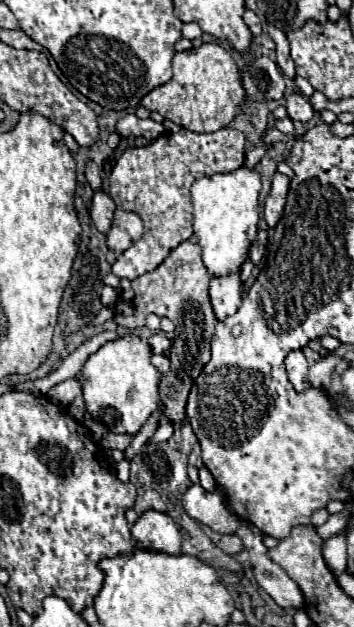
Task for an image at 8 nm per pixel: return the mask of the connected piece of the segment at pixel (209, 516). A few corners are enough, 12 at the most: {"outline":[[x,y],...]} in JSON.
{"outline":[[200,484],[186,490],[182,506],[190,518],[220,534],[234,534],[238,516],[222,494]]}

